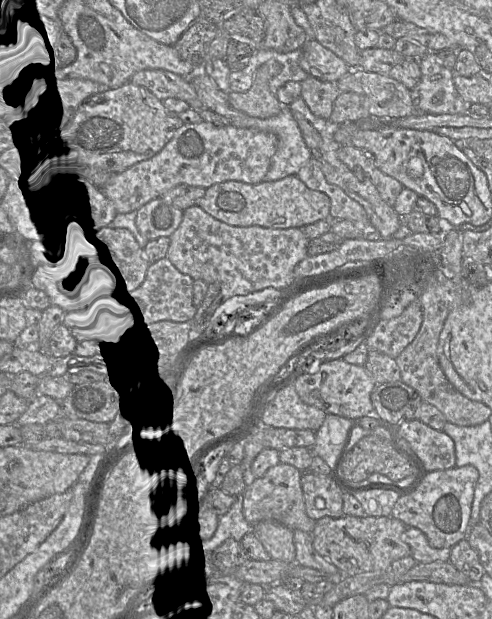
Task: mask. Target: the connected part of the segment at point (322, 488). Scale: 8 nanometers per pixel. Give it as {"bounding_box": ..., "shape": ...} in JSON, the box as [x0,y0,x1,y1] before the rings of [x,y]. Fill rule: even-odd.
{"bounding_box":[301,471,343,521],"shape":[[[310,471],[302,472],[301,486],[303,490],[307,515],[317,521],[325,516],[340,518],[343,513],[343,492],[329,475],[318,475]],[[320,496],[325,501],[323,509],[317,509],[315,498]]]}

